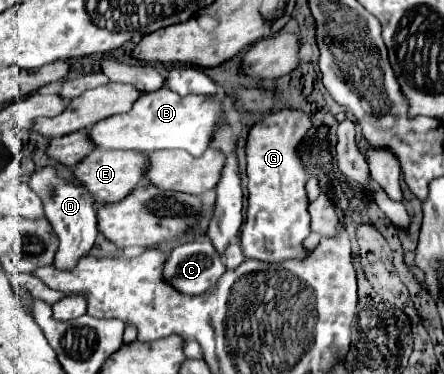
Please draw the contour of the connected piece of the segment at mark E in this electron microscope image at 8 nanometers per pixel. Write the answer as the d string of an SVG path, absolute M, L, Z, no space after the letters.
M94 149L90 155L86 155L80 163L74 165L72 173L82 183L82 187L94 197L94 201L100 205L100 203L122 201L142 181L144 169L146 169L146 155L140 155L134 151Z

